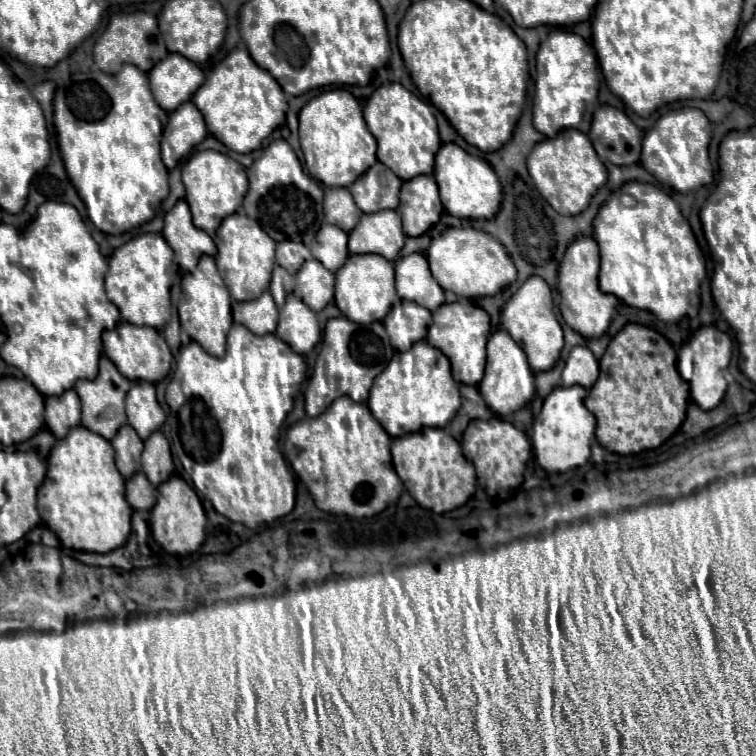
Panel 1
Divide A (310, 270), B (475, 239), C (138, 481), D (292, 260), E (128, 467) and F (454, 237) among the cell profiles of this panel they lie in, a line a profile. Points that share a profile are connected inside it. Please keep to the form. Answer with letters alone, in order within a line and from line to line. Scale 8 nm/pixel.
A
B F
C
D
E

